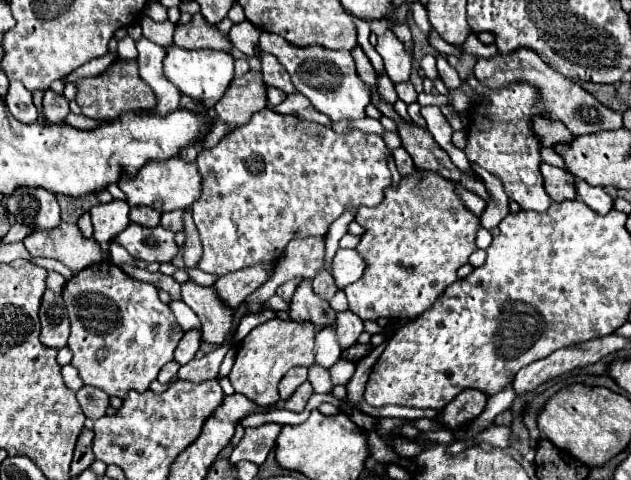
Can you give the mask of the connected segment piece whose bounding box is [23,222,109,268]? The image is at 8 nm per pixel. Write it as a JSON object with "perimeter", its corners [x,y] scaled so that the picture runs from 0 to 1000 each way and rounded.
{"perimeter":[[[97,463],[90,475],[74,483],[55,483],[43,492],[40,517],[52,533],[87,538],[106,558],[125,558],[125,546],[170,546],[173,533],[163,529],[151,496],[135,496],[122,467]]]}

